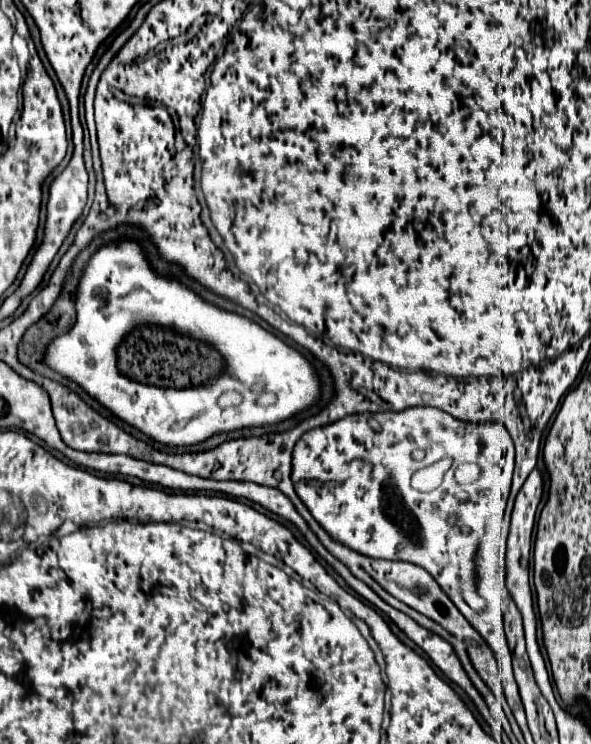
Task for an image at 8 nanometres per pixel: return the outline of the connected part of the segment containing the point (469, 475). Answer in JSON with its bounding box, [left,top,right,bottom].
[454,464,482,486]

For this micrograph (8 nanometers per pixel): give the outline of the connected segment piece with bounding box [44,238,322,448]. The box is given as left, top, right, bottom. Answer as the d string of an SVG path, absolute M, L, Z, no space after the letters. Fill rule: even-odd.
M118 238L114 242L108 242L100 246L88 260L76 290L76 324L62 336L54 338L50 344L46 344L44 350L44 364L60 374L62 378L68 378L76 382L90 398L94 398L98 404L102 404L106 410L110 410L118 420L126 422L128 426L140 430L148 438L174 446L196 446L206 442L218 432L234 432L244 428L264 428L264 426L276 426L284 420L290 420L292 416L312 408L320 396L322 396L322 380L314 368L312 362L308 362L306 356L302 356L298 350L288 346L284 340L280 340L276 334L264 330L254 320L228 312L212 302L206 302L200 294L196 294L190 286L180 282L174 274L162 274L158 272L144 248L136 238ZM142 324L162 324L172 326L180 334L190 334L194 338L200 338L208 344L214 344L220 354L228 362L228 370L218 378L208 382L202 388L186 388L186 390L172 390L172 388L156 388L146 386L128 380L126 376L118 374L116 368L116 346L120 340L132 332L134 328ZM226 392L240 394L240 404L228 404L222 406L220 398Z

